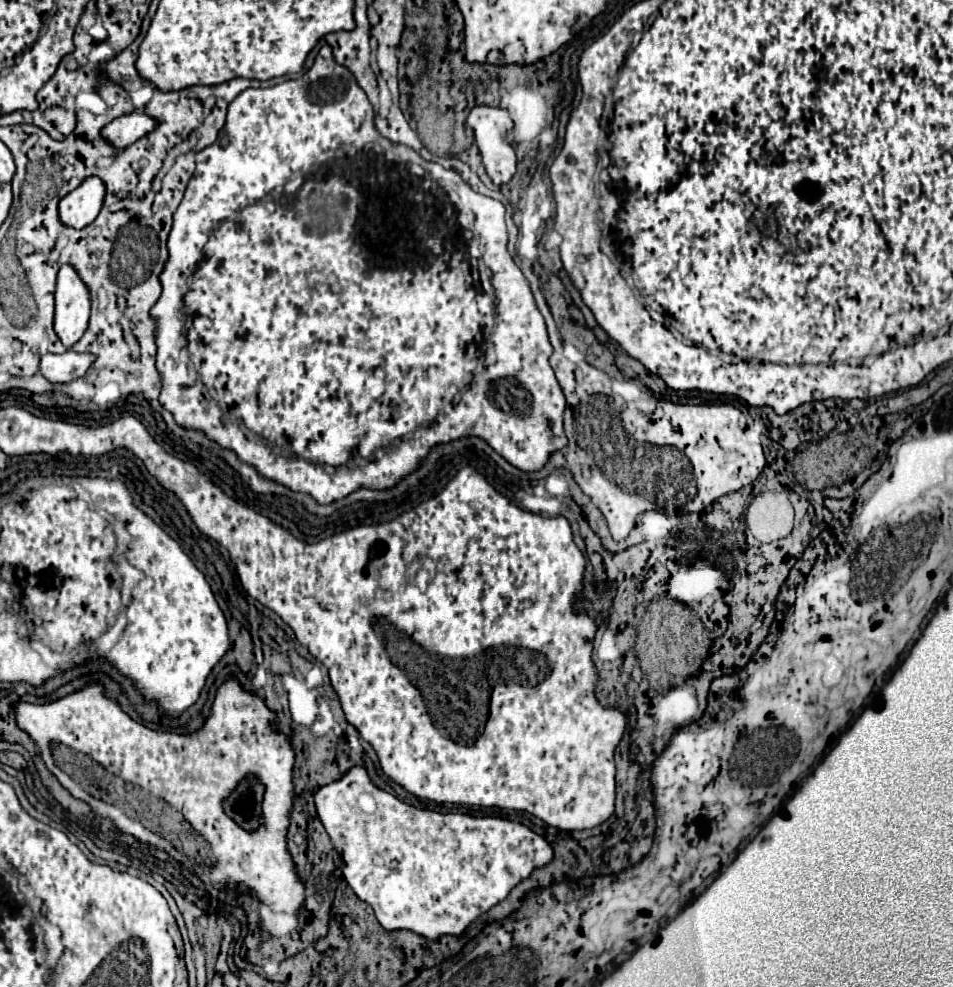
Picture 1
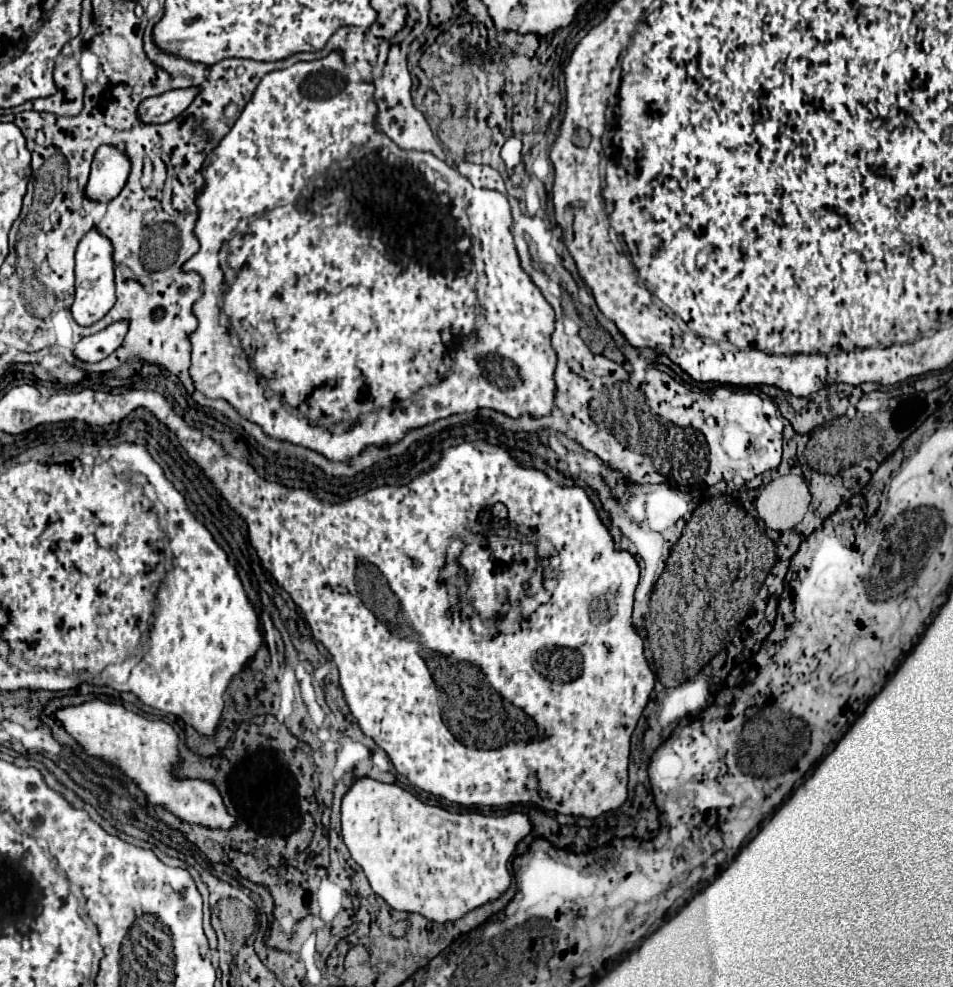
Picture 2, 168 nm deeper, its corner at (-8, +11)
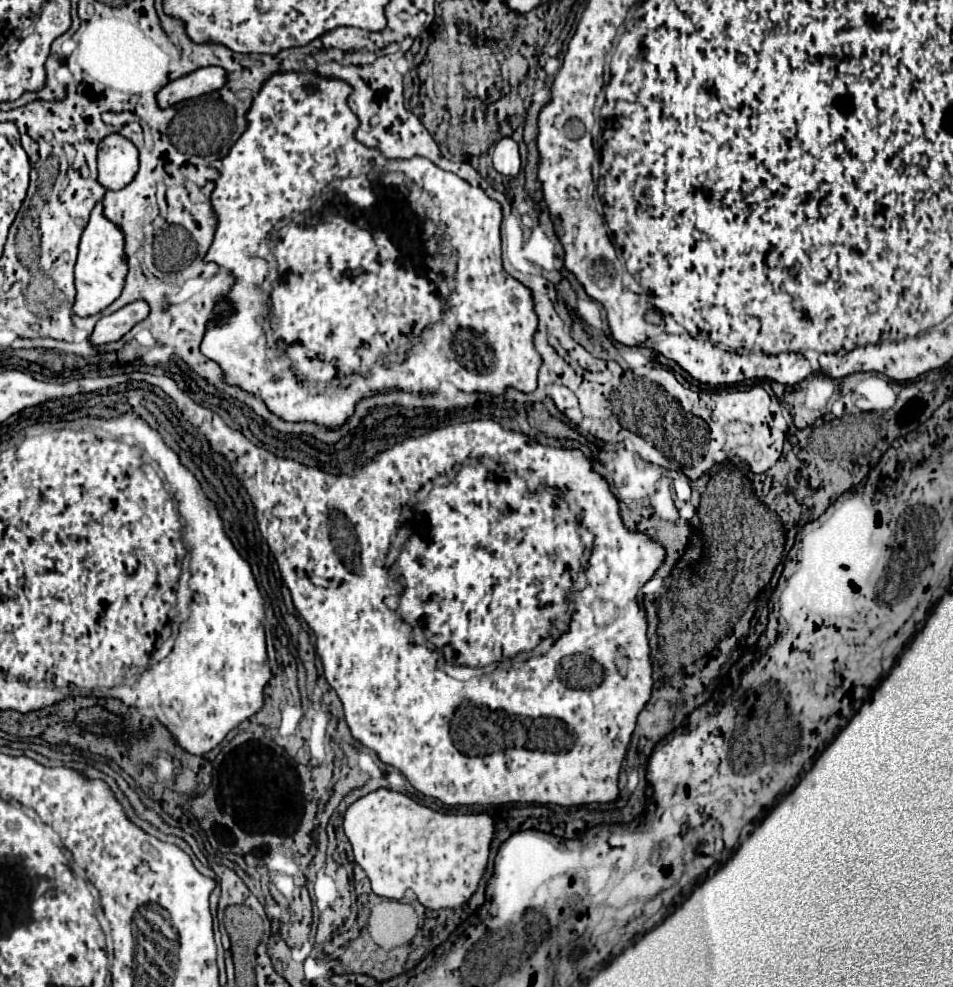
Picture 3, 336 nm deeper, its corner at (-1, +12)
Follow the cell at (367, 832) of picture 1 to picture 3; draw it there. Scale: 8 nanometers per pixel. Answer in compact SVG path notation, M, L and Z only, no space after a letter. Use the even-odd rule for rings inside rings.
M378 788L350 804L344 812L342 828L376 896L402 900L410 888L428 910L456 910L470 902L486 874L494 838L494 818L487 813L460 816L430 810L386 788Z

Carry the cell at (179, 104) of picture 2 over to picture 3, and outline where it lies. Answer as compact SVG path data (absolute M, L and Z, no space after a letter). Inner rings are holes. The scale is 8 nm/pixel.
M208 66L208 68L200 68L192 74L186 74L178 80L168 82L158 94L156 94L156 102L158 108L170 108L182 100L190 100L208 92L214 92L218 88L222 88L226 82L226 72L218 66Z

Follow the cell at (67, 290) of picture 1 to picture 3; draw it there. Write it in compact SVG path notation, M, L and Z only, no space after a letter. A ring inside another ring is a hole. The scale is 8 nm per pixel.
M96 204L92 210L90 222L82 232L80 248L78 248L78 260L74 268L74 282L76 282L76 300L74 300L74 314L80 318L94 316L108 308L122 292L124 276L128 272L126 258L124 258L124 234L120 228L112 222L108 222L102 216L102 204Z

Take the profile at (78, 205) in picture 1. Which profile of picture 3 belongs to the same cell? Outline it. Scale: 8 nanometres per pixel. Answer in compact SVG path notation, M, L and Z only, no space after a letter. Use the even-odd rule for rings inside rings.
M110 134L98 146L98 182L106 190L124 188L138 172L138 150L120 134Z

